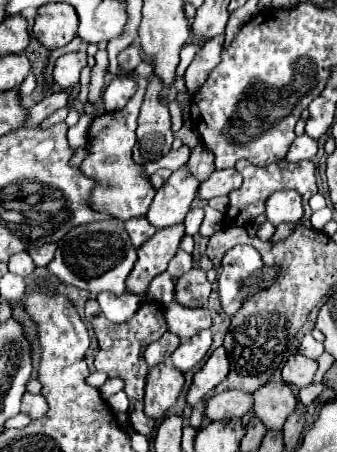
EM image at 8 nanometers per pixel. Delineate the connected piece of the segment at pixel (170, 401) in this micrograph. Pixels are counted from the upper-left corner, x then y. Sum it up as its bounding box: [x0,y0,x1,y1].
[144,363,184,419]

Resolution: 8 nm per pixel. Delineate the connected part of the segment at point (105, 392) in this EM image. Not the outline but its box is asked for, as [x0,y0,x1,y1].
[100,377,124,399]

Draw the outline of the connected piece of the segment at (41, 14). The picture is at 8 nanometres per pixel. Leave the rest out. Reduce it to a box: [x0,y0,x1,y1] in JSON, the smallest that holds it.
[34,3,78,49]

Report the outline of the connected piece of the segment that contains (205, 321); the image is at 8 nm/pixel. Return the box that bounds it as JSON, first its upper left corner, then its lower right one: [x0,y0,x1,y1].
[164,301,212,339]

